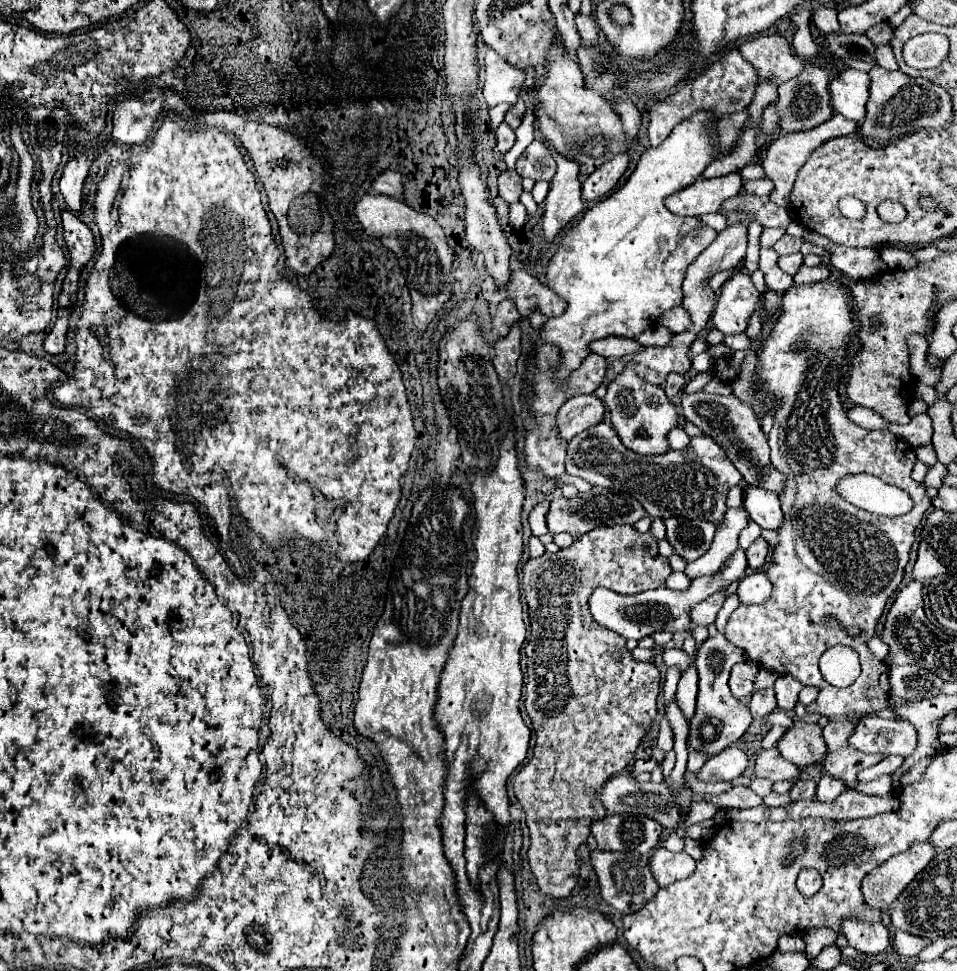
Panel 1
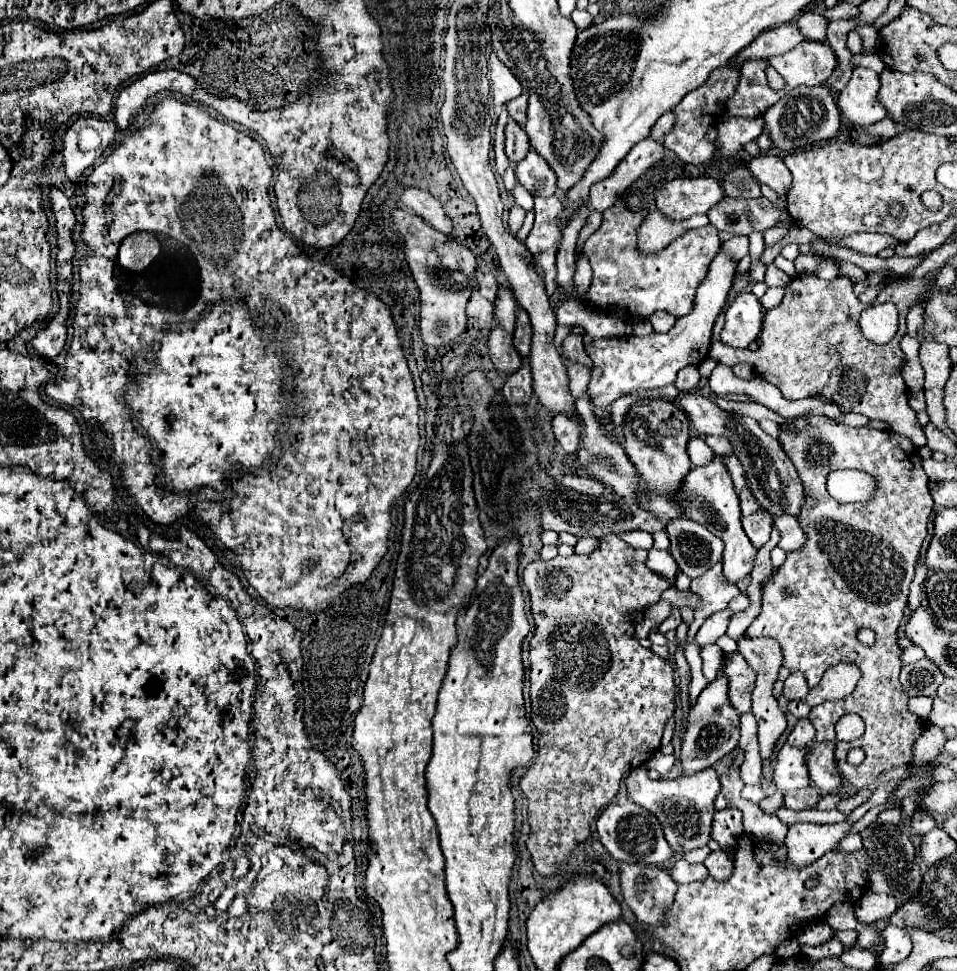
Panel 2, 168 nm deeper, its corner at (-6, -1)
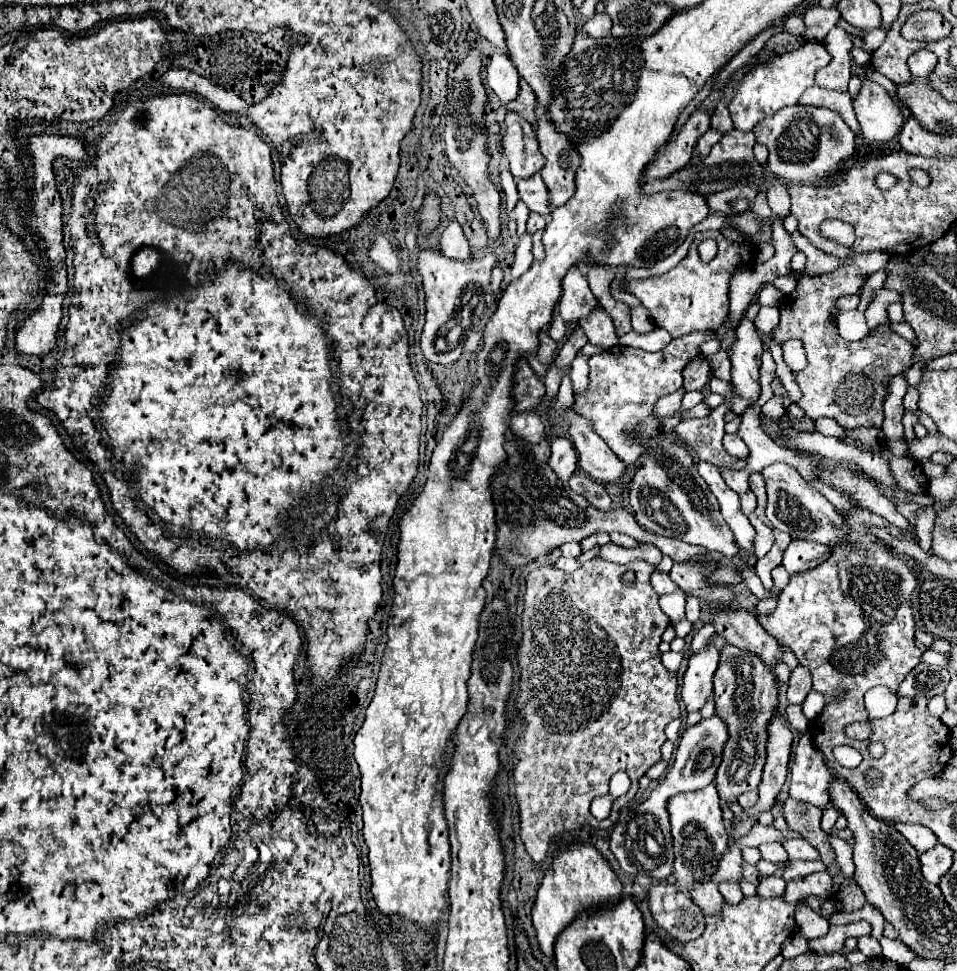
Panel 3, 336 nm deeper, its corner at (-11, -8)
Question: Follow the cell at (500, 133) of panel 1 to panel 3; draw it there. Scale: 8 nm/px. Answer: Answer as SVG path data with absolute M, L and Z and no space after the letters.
M507 112L501 126L501 148L509 158L509 170L515 178L531 178L535 176L545 160L539 152L539 142L533 126L523 120L523 116L515 116L515 112Z

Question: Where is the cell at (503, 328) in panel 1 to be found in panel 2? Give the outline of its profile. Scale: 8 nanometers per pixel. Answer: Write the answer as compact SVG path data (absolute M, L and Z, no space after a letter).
M516 321L516 331L514 331L514 347L520 355L528 357L530 355L530 341L532 341L532 329L526 321Z

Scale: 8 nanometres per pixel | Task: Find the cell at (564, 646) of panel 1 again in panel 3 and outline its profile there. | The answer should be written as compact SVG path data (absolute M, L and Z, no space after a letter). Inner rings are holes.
M593 558L589 562L585 562L579 570L567 574L555 566L545 566L545 568L537 568L527 576L527 590L525 590L525 608L523 608L523 622L521 622L521 632L523 638L519 642L517 648L517 664L519 664L519 694L515 696L515 708L519 718L523 718L523 724L527 726L525 734L517 740L515 748L513 748L513 780L515 780L515 798L519 804L519 818L521 818L521 840L529 852L529 856L539 864L545 860L547 850L549 850L549 842L559 836L565 830L575 830L581 828L585 824L599 828L599 830L607 830L611 826L617 824L619 820L619 808L623 804L627 804L629 800L633 800L633 796L639 790L639 778L657 762L661 760L661 746L667 740L665 736L665 726L681 716L679 710L679 700L677 700L677 676L675 672L669 672L663 664L661 664L661 652L659 652L659 644L661 644L661 636L665 632L665 628L671 624L669 618L663 614L663 610L659 608L659 596L655 596L655 590L651 588L649 576L655 570L655 566L647 564L647 562L639 562L635 560L631 566L619 566L613 562L607 562L603 558ZM627 570L635 570L637 580L633 586L625 586L621 584L621 574ZM625 770L631 776L631 788L625 796L617 798L613 802L613 810L611 816L607 820L595 820L593 814L589 812L589 804L593 798L597 796L605 796L609 794L609 778L619 772Z

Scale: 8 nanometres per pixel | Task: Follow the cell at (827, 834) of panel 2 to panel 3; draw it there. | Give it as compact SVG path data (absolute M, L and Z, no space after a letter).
M777 876L761 878L761 882L757 886L757 894L763 896L763 898L783 896L783 892L785 892L785 882L783 882L783 878L777 878Z

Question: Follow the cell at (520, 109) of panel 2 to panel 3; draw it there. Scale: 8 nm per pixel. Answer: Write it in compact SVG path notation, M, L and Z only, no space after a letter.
M521 80L519 86L521 86L519 96L511 104L507 104L507 110L517 112L519 116L523 116L531 124L535 124L535 92L531 92L531 88L525 80Z

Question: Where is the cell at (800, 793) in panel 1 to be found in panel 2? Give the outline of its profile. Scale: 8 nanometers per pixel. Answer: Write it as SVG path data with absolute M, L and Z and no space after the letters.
M806 787L806 789L796 789L790 793L784 793L784 805L790 809L810 809L816 805L816 801L820 799L820 791L816 787Z

